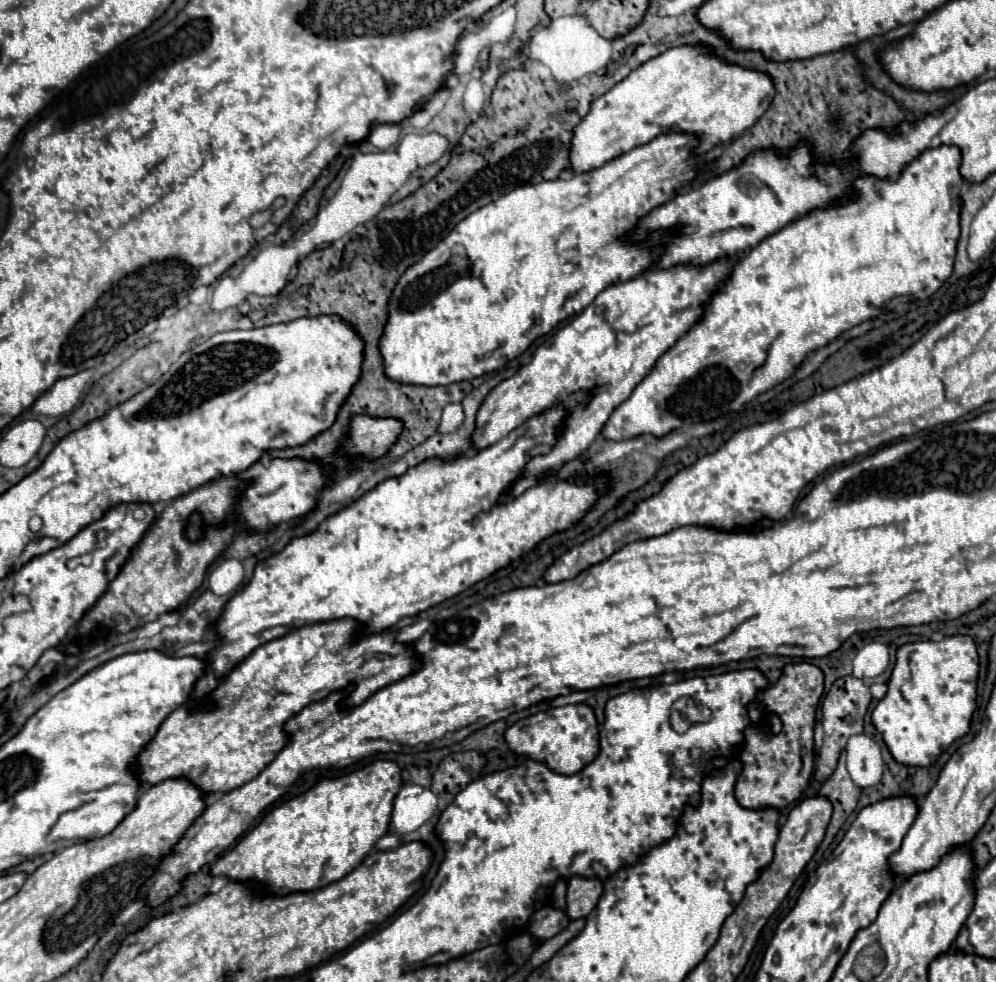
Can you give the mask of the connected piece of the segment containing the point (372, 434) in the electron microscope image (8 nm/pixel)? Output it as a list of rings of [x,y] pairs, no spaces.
[[[355,416],[351,420],[349,440],[341,448],[341,452],[345,456],[363,456],[375,460],[393,446],[399,432],[401,432],[399,420]]]

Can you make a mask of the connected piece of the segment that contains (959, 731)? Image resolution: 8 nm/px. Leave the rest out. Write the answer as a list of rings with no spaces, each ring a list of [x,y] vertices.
[[[949,636],[943,642],[911,642],[897,650],[887,696],[871,716],[897,762],[929,766],[941,750],[969,732],[977,698],[977,676],[979,656],[969,636]]]

